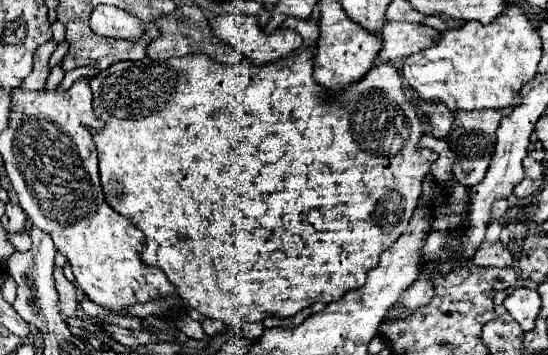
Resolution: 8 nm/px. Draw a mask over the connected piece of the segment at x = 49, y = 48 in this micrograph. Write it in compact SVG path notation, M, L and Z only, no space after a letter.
M48 40L44 42L44 46L40 46L34 54L34 68L32 72L26 76L26 80L22 82L22 88L24 90L42 90L44 84L46 84L46 78L50 74L50 66L48 66L48 60L50 60L50 54L56 50L56 42L54 40Z

